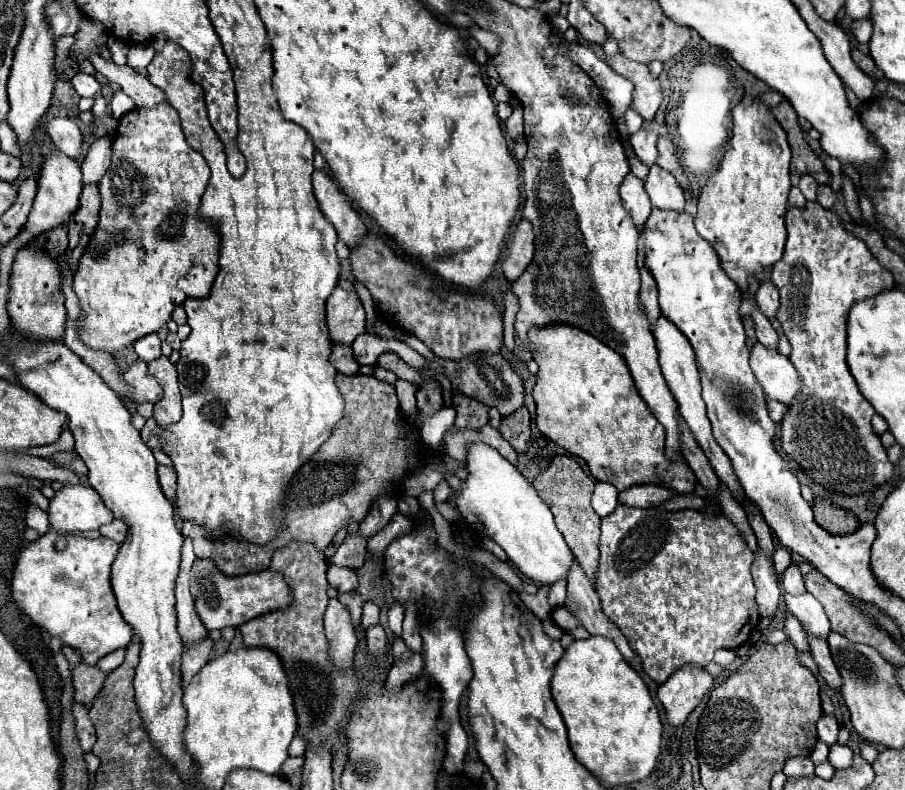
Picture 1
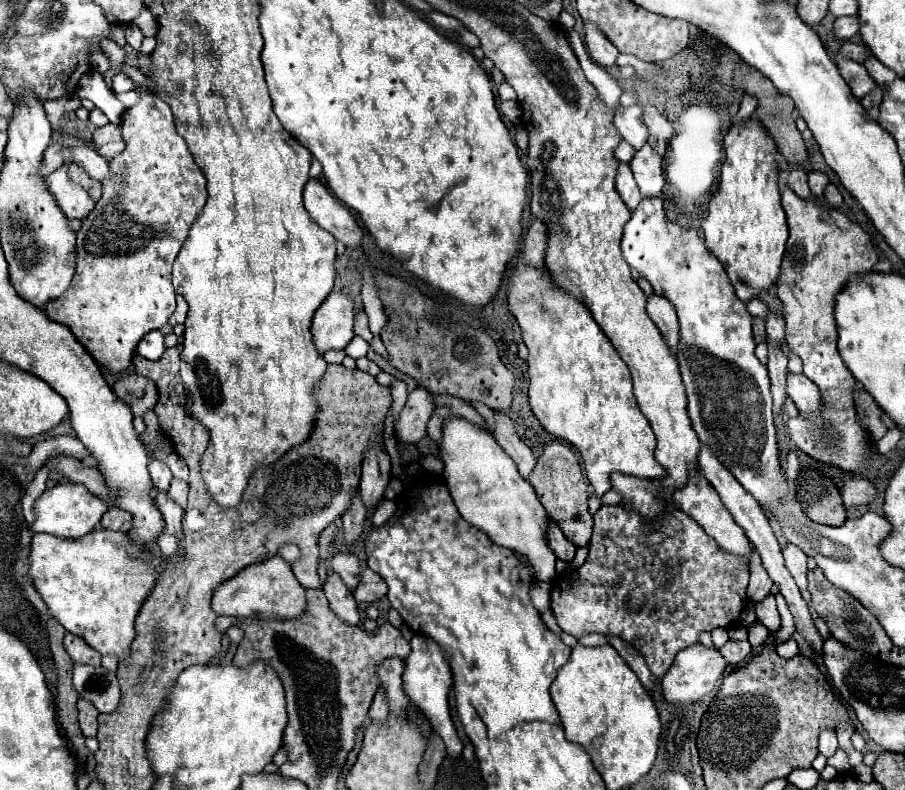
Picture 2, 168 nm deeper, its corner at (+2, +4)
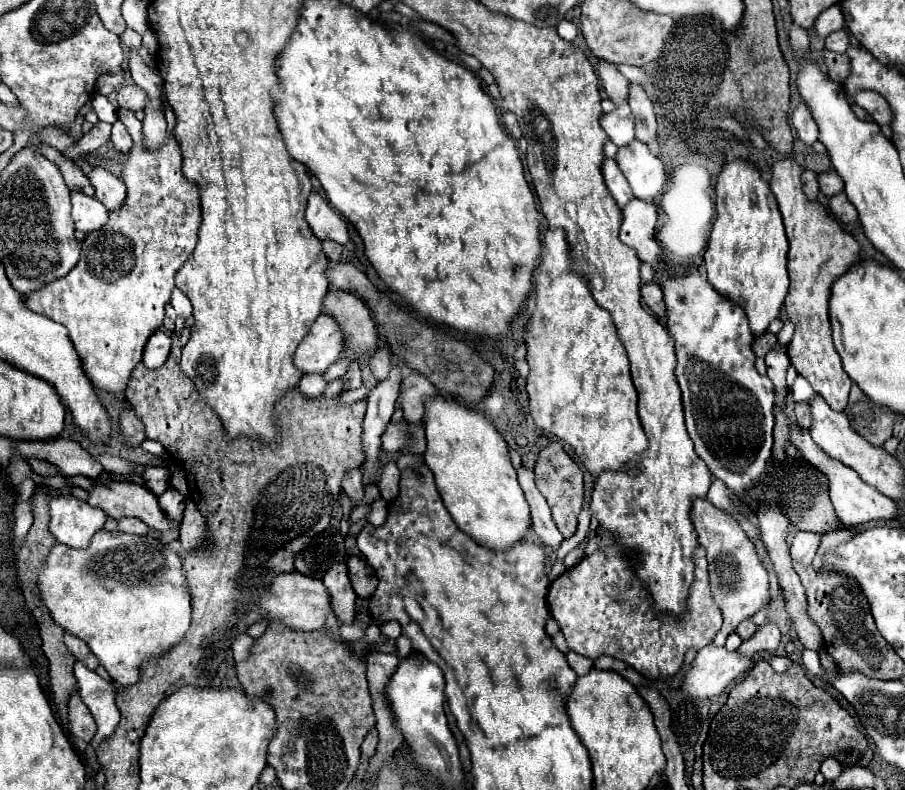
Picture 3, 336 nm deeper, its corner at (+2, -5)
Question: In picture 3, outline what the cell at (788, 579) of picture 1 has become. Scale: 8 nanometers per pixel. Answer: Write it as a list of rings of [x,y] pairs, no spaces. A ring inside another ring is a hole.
[[[800,531],[794,539],[792,539],[792,545],[790,545],[790,555],[792,559],[800,561],[800,563],[812,563],[816,551],[818,551],[818,545],[820,545],[820,533],[804,533]]]

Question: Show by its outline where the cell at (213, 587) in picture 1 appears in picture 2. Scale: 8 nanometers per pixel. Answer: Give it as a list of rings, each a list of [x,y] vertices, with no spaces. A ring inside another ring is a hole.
[[[280,556],[252,564],[240,570],[234,578],[222,582],[212,596],[212,610],[218,616],[250,616],[250,618],[298,618],[304,614],[306,596],[304,588],[292,574],[288,562]]]

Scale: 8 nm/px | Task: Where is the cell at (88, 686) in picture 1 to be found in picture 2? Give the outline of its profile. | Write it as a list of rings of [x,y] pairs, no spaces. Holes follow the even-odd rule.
[[[68,634],[64,636],[64,648],[70,654],[74,664],[90,664],[90,666],[100,666],[100,654],[96,650],[92,650],[82,638]]]

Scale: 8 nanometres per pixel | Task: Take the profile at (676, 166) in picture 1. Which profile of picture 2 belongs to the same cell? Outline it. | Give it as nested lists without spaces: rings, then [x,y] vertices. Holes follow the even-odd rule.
[[[646,106],[646,108],[644,108],[644,124],[646,124],[648,130],[650,130],[648,144],[650,144],[660,156],[664,156],[666,146],[668,146],[668,140],[670,140],[672,134],[674,134],[674,128],[670,126],[670,122],[668,122],[654,106]]]

